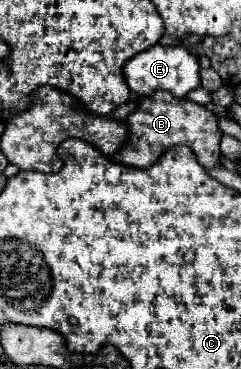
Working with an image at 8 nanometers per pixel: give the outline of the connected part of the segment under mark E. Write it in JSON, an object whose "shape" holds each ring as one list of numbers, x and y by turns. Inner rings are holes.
{"shape":[[154,44,152,48,132,56,122,68,126,84,130,86,132,92,144,96,152,94,154,90,168,90,176,98,186,98,190,90,196,90,200,86,198,72,200,72,198,58,192,52,182,50,180,46,160,46,160,44]]}

